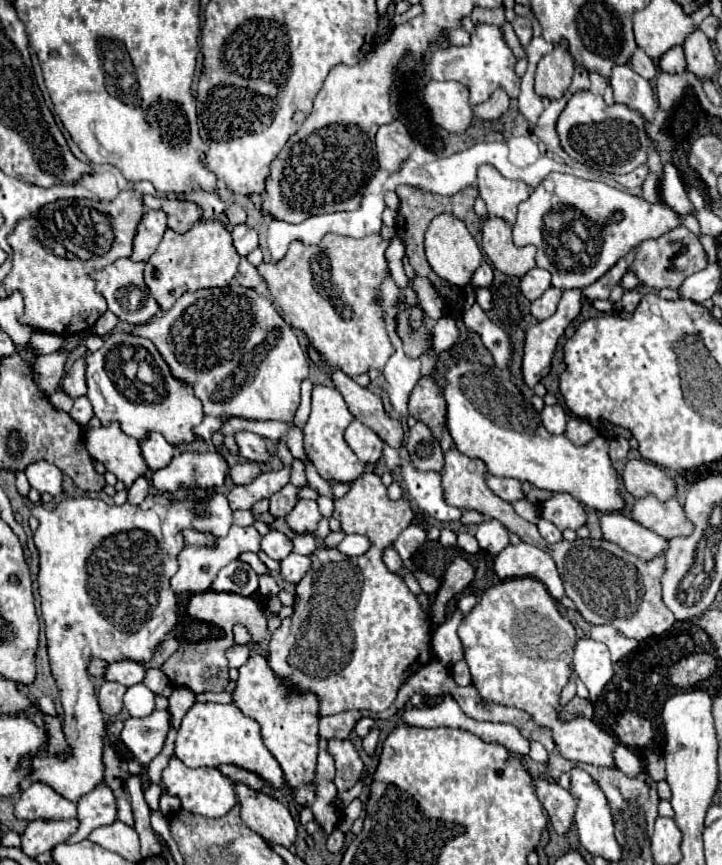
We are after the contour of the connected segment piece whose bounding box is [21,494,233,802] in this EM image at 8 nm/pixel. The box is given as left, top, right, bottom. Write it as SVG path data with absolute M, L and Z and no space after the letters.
M159 494L159 496L147 496L141 504L137 506L131 506L129 502L123 504L123 506L107 506L103 500L97 500L97 498L89 498L89 496L81 496L81 498L65 498L57 504L55 510L45 510L43 506L39 508L33 508L33 516L39 520L39 528L35 530L33 534L33 542L35 542L35 548L39 552L39 574L37 574L37 590L39 590L39 596L41 596L41 616L43 616L43 622L45 622L45 636L47 636L47 656L49 656L49 666L51 666L51 674L55 678L55 684L59 688L59 694L61 694L61 704L63 704L63 732L65 732L65 738L67 742L71 744L73 748L73 756L71 758L65 758L65 760L59 760L57 756L35 756L33 760L25 758L21 762L21 766L27 766L29 762L35 766L35 772L31 774L31 780L35 782L45 782L49 786L53 786L55 792L59 792L61 796L69 798L71 802L79 802L79 798L87 792L91 792L97 784L103 782L103 772L105 772L105 766L103 766L103 748L105 748L105 718L103 718L103 712L99 708L99 702L95 698L95 688L93 688L93 682L91 682L91 676L87 672L87 666L89 666L89 660L91 658L101 658L105 662L119 662L119 660L133 660L133 662L139 662L139 664L147 664L151 658L153 658L153 652L155 648L165 640L165 636L175 628L177 624L177 596L175 592L171 590L171 584L169 580L173 578L173 574L177 572L177 554L187 546L181 532L185 528L191 528L191 530L197 530L197 532L203 532L203 534L211 534L215 538L223 538L227 536L231 524L233 524L233 512L229 508L229 502L223 494L215 494L207 506L205 506L205 514L199 514L197 508L195 508L195 502L193 500L169 500L165 494Z

